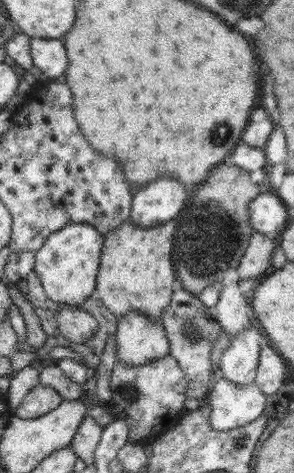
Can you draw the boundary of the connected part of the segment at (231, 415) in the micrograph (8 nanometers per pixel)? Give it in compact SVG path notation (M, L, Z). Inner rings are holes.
M217 376L204 401L211 405L211 425L219 431L227 431L255 420L265 410L266 398L255 383L238 386Z

